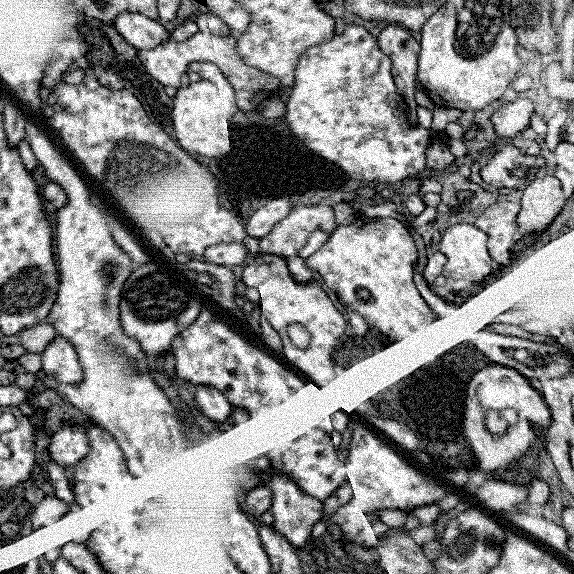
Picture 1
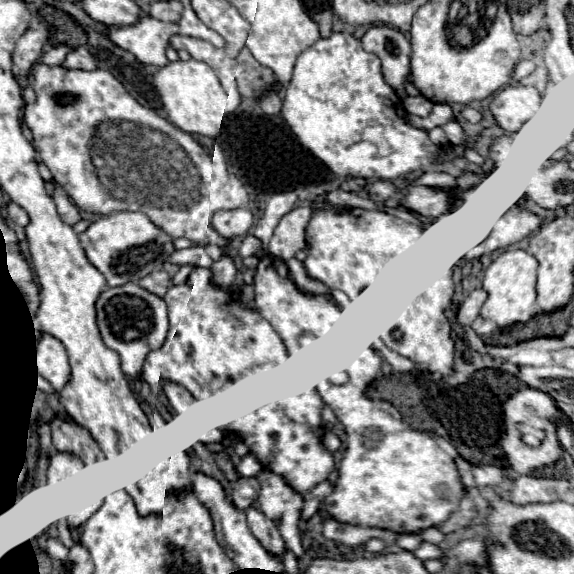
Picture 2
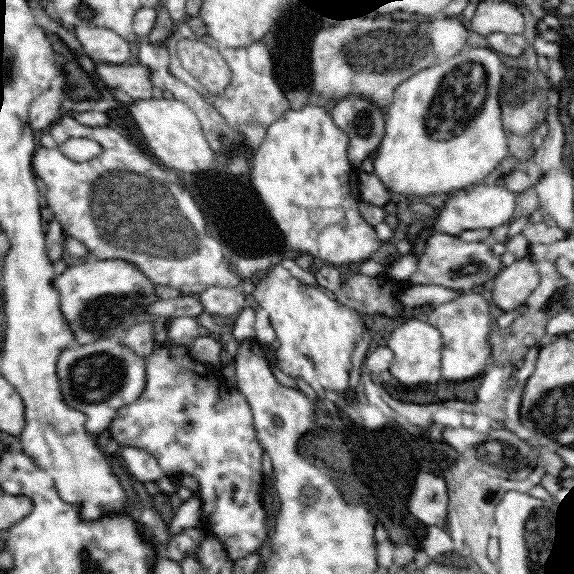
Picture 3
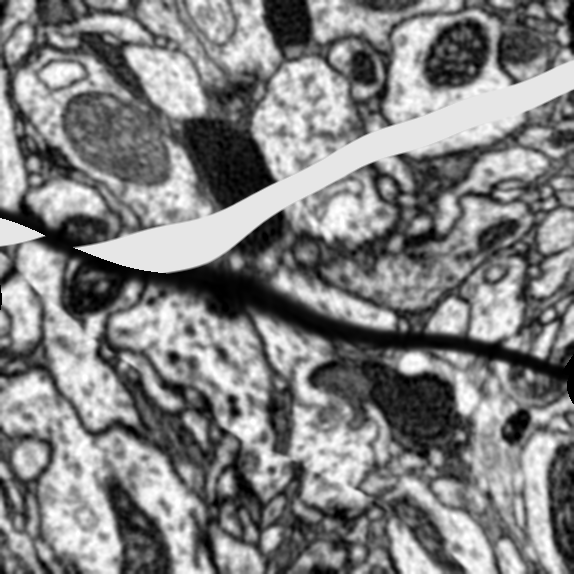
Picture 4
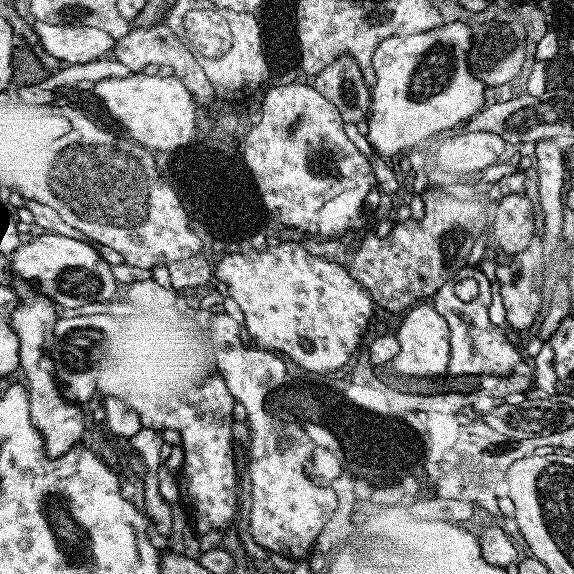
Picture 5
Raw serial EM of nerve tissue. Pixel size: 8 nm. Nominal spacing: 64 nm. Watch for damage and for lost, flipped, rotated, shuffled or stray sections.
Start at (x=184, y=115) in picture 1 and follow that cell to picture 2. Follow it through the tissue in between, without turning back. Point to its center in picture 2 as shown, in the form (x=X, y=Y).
(x=190, y=91)

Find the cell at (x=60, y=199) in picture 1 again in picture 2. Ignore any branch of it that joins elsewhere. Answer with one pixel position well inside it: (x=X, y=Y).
(x=19, y=216)

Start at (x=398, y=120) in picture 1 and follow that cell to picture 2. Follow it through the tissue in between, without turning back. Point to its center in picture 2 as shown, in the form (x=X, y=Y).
(x=336, y=97)

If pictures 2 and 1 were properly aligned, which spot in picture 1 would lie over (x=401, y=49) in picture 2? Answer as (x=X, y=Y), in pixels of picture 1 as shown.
(x=408, y=53)

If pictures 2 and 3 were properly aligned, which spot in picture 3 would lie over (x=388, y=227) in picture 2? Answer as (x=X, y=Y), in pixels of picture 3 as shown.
(x=337, y=312)

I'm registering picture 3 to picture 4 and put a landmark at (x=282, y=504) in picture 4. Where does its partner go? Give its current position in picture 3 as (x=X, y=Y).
(x=245, y=573)

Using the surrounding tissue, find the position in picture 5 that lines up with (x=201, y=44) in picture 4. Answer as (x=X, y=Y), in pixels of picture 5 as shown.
(x=204, y=63)

